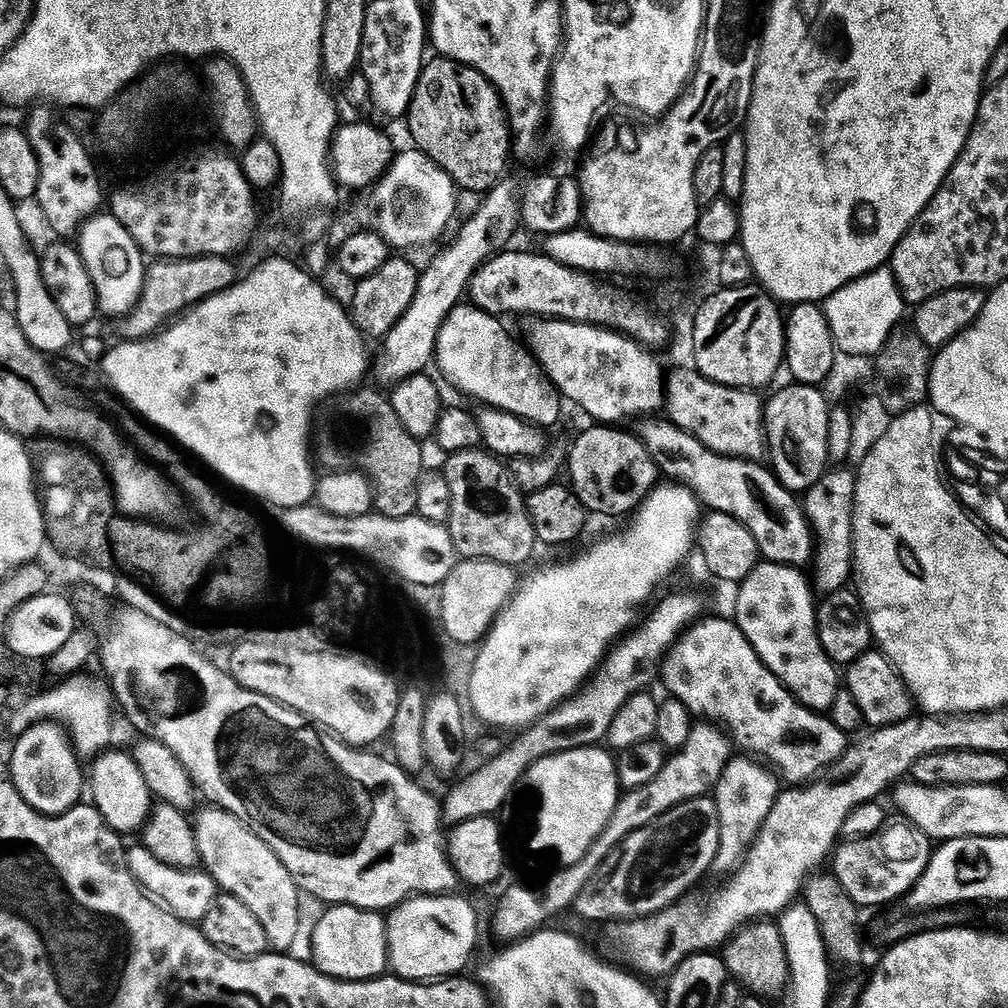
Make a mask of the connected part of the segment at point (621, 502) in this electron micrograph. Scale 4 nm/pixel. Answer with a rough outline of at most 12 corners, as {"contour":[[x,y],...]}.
{"contour":[[588,428],[566,480],[589,513],[627,517],[662,473],[639,435]]}

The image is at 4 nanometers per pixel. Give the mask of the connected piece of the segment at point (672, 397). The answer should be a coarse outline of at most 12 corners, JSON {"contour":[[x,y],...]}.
{"contour":[[680,368],[667,419],[718,456],[766,456],[765,401]]}

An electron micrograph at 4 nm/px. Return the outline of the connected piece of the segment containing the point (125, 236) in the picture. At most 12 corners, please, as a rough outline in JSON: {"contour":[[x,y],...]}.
{"contour":[[110,214],[78,233],[99,315],[123,318],[146,257]]}

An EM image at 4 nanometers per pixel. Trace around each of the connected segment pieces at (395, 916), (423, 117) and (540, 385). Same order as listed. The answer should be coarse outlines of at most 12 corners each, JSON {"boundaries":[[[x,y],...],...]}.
{"boundaries":[[[411,896],[387,913],[387,967],[452,978],[476,948],[460,897]],[[429,59],[411,143],[457,189],[487,194],[510,161],[504,101],[478,70]],[[475,306],[436,338],[435,367],[481,405],[548,430],[562,397],[536,357]]]}

